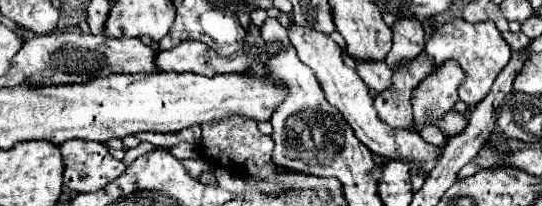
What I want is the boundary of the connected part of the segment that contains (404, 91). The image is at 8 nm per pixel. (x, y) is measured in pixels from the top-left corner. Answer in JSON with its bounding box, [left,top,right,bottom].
[375,60,433,128]

